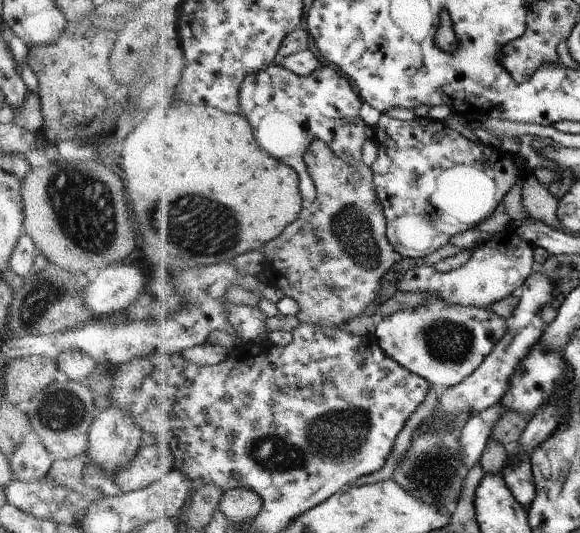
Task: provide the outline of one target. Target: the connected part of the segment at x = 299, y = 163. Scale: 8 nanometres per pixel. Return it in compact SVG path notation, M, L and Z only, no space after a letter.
M275 63L267 70L250 74L246 78L241 89L241 114L246 116L253 124L255 138L270 155L273 155L281 162L292 166L301 175L301 190L306 203L318 199L318 190L313 175L309 172L305 155L309 153L310 146L315 141L324 140L331 148L346 162L362 161L362 148L368 140L368 126L360 114L363 99L361 95L350 87L351 81L348 77L342 76L336 68L330 66L321 67L311 76L300 77L292 70L285 68L283 64Z

